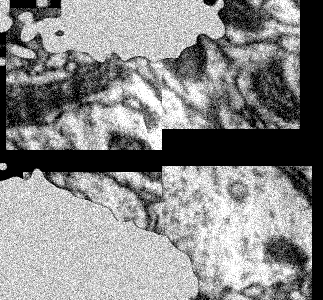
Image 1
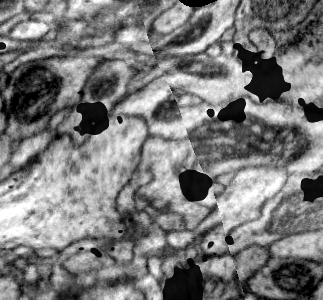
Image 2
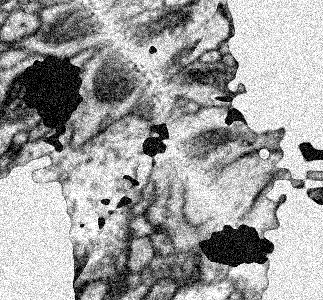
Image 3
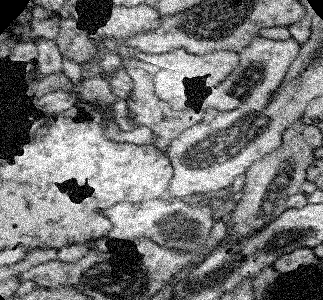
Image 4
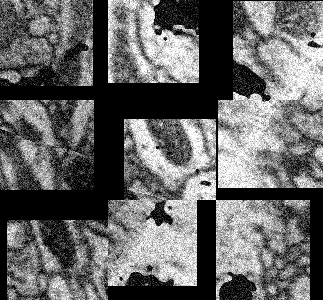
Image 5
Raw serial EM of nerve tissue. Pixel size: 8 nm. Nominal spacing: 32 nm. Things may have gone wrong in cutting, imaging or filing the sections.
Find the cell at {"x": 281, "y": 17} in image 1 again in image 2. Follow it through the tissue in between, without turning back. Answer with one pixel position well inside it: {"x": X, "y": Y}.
{"x": 33, "y": 31}

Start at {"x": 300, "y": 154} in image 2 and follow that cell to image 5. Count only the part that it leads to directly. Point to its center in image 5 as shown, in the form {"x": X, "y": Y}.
{"x": 172, "y": 146}

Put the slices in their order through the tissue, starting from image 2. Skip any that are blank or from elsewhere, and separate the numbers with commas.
2, 4, 5, 3, 1

